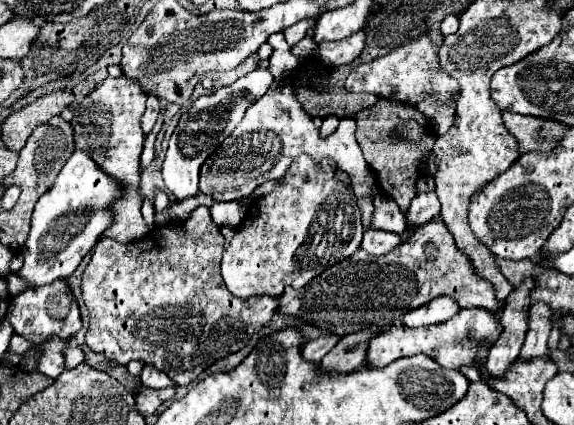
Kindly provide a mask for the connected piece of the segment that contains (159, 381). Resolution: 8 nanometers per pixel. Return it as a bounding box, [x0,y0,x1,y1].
[140,364,176,388]

